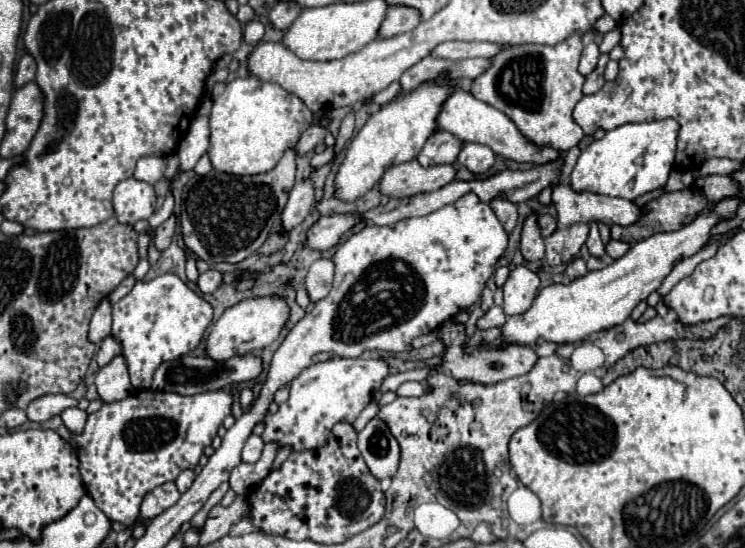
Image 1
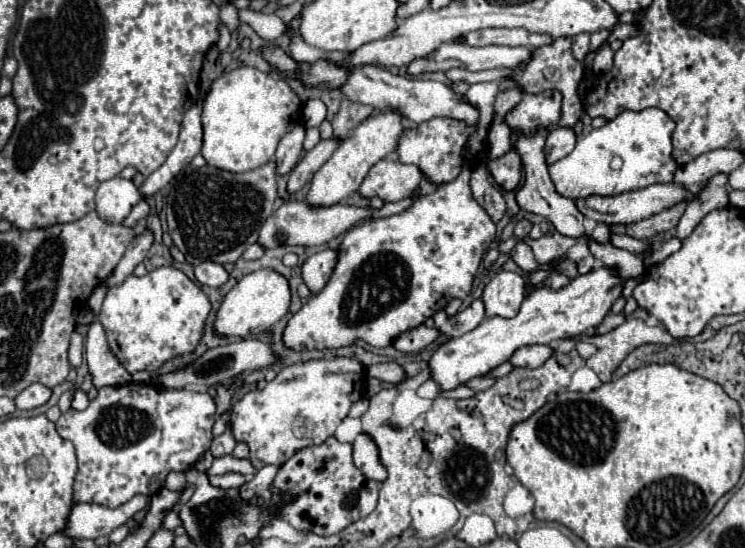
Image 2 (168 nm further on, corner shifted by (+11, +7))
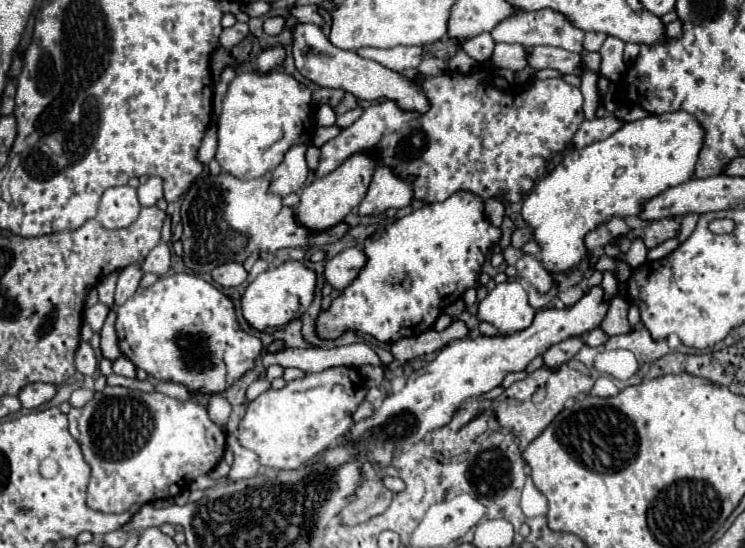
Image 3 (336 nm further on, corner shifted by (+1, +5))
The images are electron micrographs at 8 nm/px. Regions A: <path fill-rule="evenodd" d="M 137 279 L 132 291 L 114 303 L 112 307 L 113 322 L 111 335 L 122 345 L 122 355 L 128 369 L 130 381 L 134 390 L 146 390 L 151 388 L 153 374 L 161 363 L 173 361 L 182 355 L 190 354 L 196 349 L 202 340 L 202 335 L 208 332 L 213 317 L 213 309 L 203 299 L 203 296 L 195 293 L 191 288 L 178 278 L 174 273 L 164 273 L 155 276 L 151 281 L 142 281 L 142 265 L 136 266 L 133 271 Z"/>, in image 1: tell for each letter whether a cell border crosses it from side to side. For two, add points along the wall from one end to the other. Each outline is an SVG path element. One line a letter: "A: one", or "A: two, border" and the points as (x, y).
A: one

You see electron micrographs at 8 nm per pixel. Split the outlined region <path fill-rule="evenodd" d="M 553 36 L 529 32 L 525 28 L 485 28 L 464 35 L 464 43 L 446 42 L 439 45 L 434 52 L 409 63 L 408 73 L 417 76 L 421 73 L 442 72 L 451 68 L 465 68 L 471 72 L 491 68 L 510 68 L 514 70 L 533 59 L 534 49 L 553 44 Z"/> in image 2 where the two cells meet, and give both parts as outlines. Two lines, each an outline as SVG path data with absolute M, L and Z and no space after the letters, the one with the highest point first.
M485 28L464 35L464 43L469 46L482 47L502 45L510 47L542 48L553 44L553 36L529 32L525 28Z
M446 42L439 45L434 52L413 60L409 63L408 73L410 76L417 76L421 73L442 72L451 68L465 68L471 72L479 73L480 70L490 70L491 68L510 68L514 70L521 65L525 65L533 59L534 49L528 47L510 47L502 45L489 45L482 47L469 46L466 43Z

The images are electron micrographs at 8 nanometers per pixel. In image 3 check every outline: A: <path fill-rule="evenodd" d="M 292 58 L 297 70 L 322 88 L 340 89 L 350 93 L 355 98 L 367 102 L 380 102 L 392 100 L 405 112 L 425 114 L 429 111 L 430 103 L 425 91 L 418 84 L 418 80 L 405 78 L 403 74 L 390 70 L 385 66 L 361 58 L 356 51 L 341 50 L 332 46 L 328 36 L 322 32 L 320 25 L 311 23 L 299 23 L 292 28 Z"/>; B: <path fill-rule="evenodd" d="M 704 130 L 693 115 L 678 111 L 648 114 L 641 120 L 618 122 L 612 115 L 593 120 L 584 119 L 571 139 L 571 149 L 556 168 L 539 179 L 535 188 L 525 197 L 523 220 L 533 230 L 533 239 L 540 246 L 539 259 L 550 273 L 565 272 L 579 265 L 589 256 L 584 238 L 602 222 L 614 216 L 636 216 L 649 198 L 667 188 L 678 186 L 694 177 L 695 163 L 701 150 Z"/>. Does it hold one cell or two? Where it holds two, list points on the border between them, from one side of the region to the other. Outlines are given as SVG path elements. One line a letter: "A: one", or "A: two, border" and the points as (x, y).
A: one
B: two, border (622, 123), (603, 139), (593, 141), (580, 148), (571, 148)

